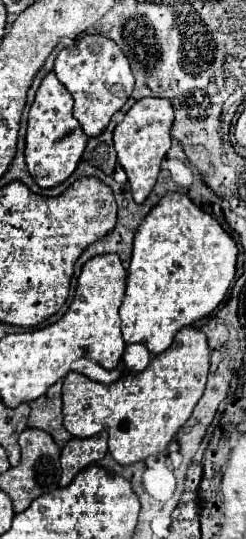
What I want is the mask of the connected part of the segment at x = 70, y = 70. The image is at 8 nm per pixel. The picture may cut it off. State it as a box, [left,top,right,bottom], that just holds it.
[55,35,133,137]

